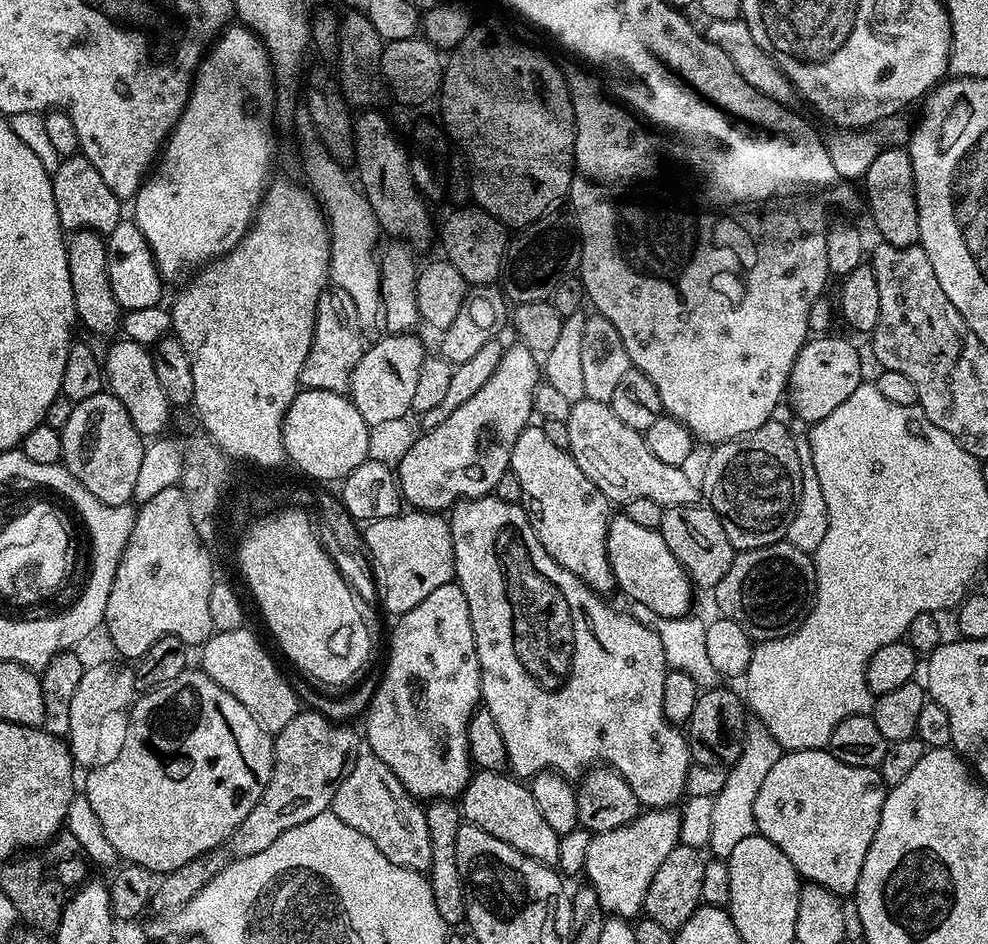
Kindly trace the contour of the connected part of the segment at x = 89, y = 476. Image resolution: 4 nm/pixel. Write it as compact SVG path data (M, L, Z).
M105 390L94 394L94 398L77 400L73 403L70 419L66 426L60 429L62 438L63 465L68 469L98 502L106 502L110 506L122 506L129 503L135 494L135 484L138 482L138 470L141 469L142 458L146 447L145 437L130 422L130 414L126 414L126 406L118 402L118 398L111 391Z

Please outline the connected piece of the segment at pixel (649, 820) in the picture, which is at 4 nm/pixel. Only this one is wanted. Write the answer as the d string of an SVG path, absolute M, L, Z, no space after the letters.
M675 807L650 808L618 830L598 832L591 837L582 872L584 876L588 875L587 883L598 894L598 902L605 913L616 918L641 915L654 870L658 870L666 854L681 843L680 815Z

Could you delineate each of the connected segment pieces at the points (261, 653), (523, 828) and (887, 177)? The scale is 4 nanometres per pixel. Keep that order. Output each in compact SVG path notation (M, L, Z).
M245 626L238 630L213 631L199 649L199 652L201 651L199 667L211 680L218 682L222 690L234 694L234 698L238 698L238 702L242 702L242 706L246 706L246 710L254 714L256 721L269 734L275 734L290 722L290 718L294 718L302 711L302 704L296 697L291 682L280 673L279 666L264 649L263 642L251 632L250 628Z
M477 771L464 785L458 807L467 823L486 830L486 834L494 834L494 838L514 846L514 850L522 850L522 854L549 866L558 864L561 837L542 818L527 783L504 772Z
M903 147L887 148L874 158L870 170L862 178L864 192L868 195L868 208L872 211L872 220L880 231L879 239L894 246L910 246L920 238L918 230L918 206L916 205L916 187L914 186L914 166Z

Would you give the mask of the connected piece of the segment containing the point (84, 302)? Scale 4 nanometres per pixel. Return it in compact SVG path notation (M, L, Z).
M73 232L67 237L68 265L70 266L70 286L74 290L76 319L85 324L96 336L119 333L122 328L122 309L110 290L108 273L108 246L105 237L99 232Z

